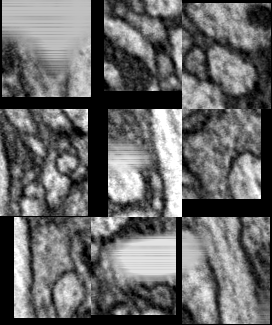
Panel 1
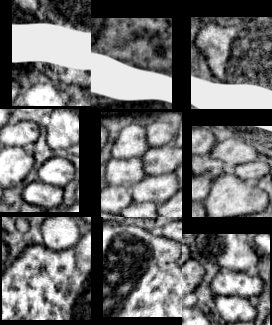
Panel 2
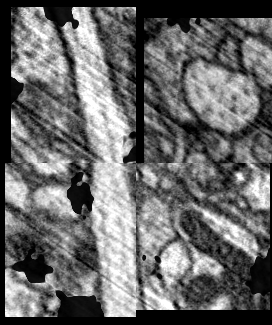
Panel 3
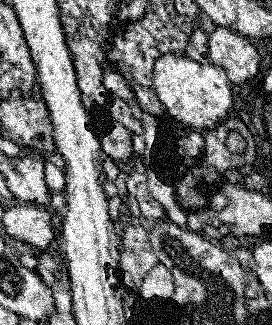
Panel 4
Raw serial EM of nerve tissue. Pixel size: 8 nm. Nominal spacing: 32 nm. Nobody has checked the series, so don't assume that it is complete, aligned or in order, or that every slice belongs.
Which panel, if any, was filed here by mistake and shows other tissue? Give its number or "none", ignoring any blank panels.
2

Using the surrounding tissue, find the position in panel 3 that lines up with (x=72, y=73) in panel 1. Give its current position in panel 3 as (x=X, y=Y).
(x=105, y=272)

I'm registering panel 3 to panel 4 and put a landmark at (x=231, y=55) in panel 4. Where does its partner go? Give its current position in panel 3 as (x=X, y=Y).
(x=262, y=62)

